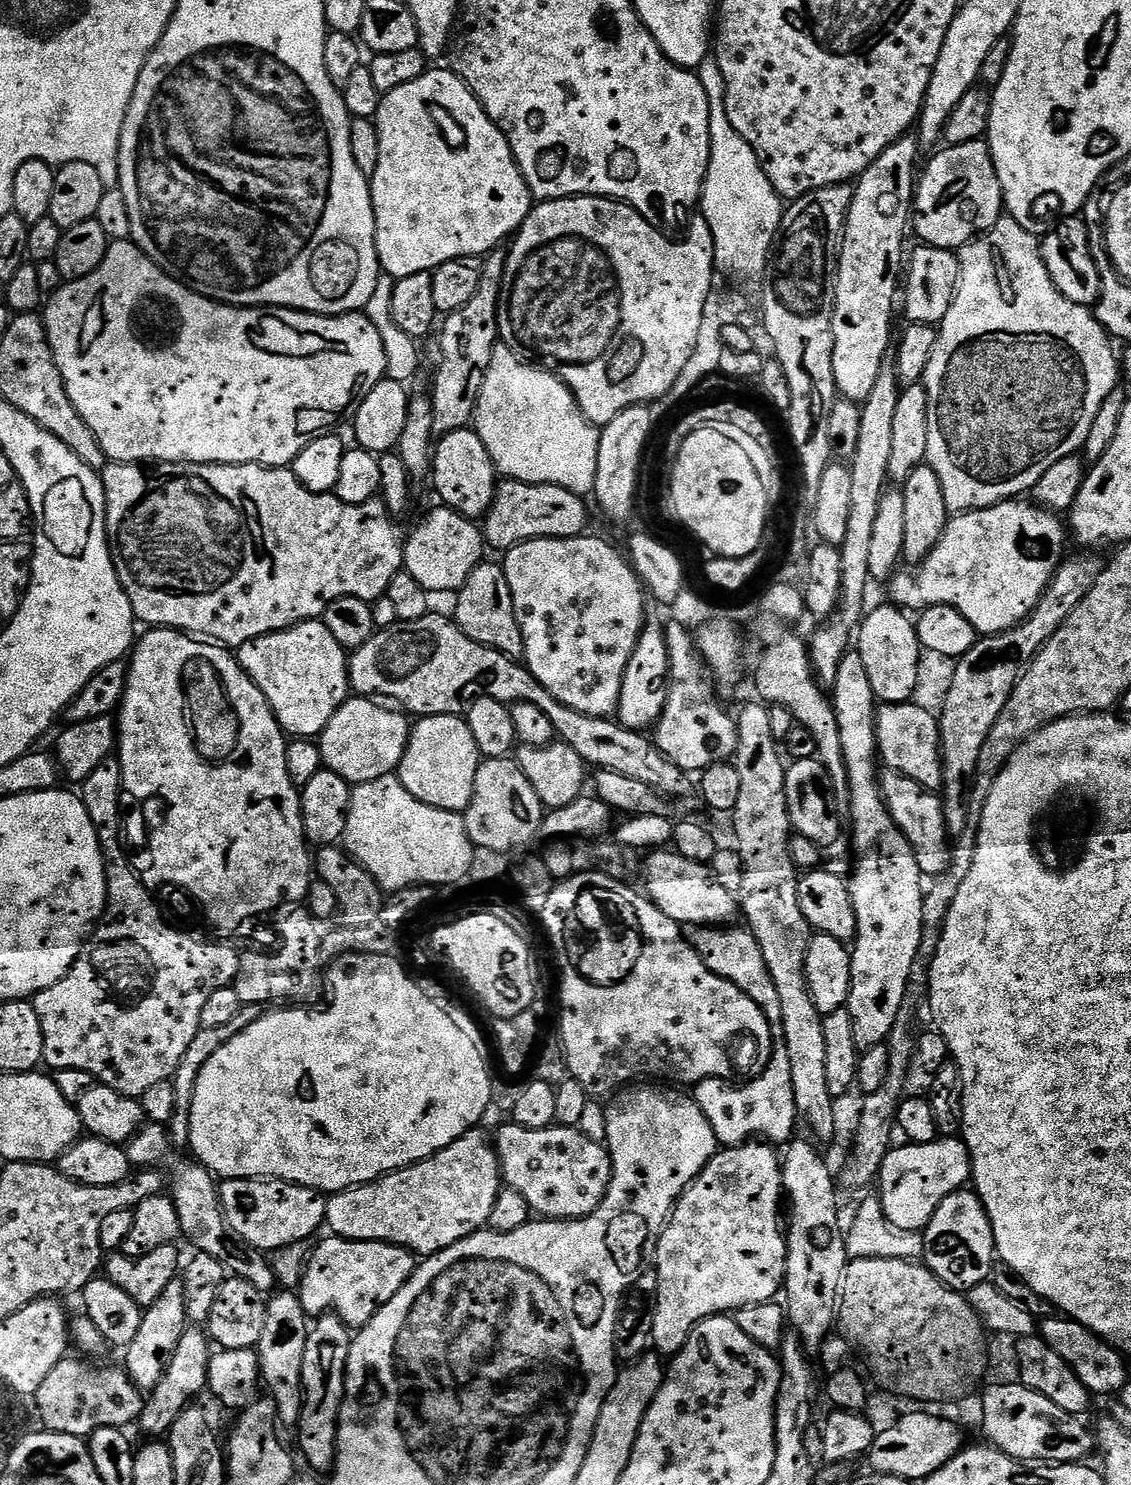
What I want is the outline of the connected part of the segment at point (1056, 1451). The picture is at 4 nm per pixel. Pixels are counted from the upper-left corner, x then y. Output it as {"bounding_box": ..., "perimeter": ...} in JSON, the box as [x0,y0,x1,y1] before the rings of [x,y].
{"bounding_box":[984,1384,1094,1464],"perimeter":[[[992,1384],[984,1392],[984,1432],[987,1443],[999,1452],[1025,1462],[1078,1464],[1094,1452],[1094,1436],[1084,1429],[1079,1416],[1066,1414],[1050,1398],[1030,1390],[1026,1385]]]}

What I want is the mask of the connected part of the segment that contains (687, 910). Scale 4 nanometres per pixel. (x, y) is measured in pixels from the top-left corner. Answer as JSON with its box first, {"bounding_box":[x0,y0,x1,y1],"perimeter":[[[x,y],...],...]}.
{"bounding_box":[642,850,738,926],"perimeter":[[[656,850],[643,861],[642,880],[648,883],[646,895],[653,904],[662,910],[675,924],[691,926],[707,924],[709,926],[728,926],[738,916],[738,900],[730,890],[718,886],[712,879],[709,865],[690,862],[682,858],[675,850]]]}

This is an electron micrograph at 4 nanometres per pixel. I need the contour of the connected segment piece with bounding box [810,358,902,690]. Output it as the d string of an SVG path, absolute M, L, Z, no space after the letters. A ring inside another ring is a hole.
M884 359L882 370L878 374L878 382L874 382L874 387L870 390L870 398L866 398L860 405L862 414L862 427L858 433L858 450L854 450L854 458L850 461L850 478L852 483L852 493L850 493L850 518L846 526L846 542L842 542L838 547L842 558L842 594L840 604L836 607L836 613L829 616L827 620L813 634L810 639L810 655L812 658L812 671L816 673L816 679L820 681L825 689L831 690L835 679L838 678L838 666L842 658L850 650L850 645L854 640L854 633L859 629L861 620L866 615L864 608L864 595L868 592L868 584L872 580L870 574L870 545L874 538L874 518L878 515L878 506L882 502L884 493L889 487L890 481L888 471L890 470L890 454L892 453L892 427L894 427L894 414L898 407L898 398L902 391L902 385L896 376L896 365L891 359Z

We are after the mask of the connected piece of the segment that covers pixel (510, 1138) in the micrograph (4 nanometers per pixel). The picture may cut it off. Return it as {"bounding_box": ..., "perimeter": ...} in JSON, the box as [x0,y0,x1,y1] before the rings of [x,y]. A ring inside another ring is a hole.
{"bounding_box":[494,1122,614,1220],"perimeter":[[[515,1122],[507,1123],[494,1135],[500,1175],[507,1187],[526,1198],[537,1217],[580,1220],[604,1201],[614,1175],[614,1161],[601,1141],[586,1138],[579,1127],[523,1128]]]}

